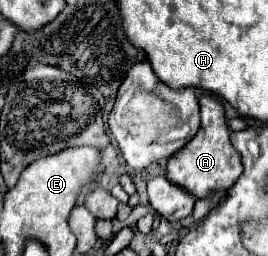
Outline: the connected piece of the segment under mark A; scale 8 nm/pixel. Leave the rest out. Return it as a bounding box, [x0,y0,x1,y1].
[166,96,242,198]

